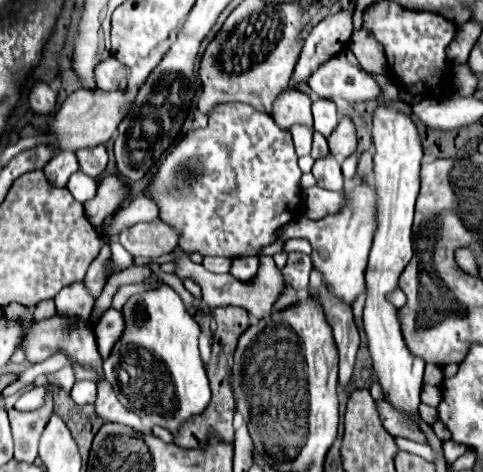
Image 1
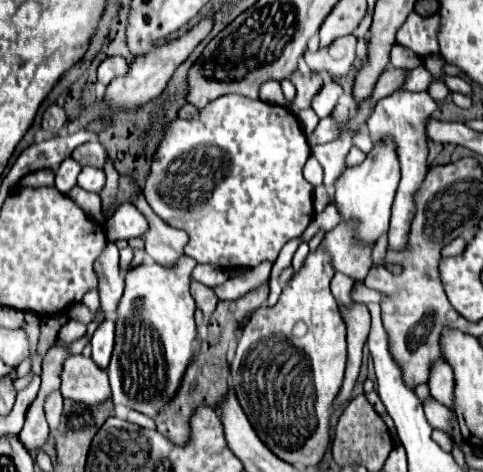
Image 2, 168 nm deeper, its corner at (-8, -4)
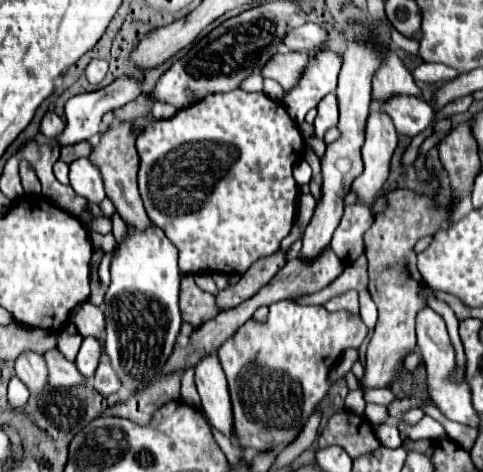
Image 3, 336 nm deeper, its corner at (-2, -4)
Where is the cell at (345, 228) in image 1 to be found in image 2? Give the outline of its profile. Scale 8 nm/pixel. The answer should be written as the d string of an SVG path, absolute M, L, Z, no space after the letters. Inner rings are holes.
M384 141L384 145L374 145L374 149L366 155L366 161L358 167L346 167L340 175L340 179L334 181L336 189L336 203L342 213L342 221L358 219L360 225L356 229L356 235L364 243L376 241L382 233L388 231L390 223L390 207L398 189L400 181L400 163L396 161L396 149Z

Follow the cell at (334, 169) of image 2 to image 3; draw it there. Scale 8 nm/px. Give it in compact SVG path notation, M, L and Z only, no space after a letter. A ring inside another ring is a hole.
M332 93L332 95L326 95L322 103L318 103L318 115L314 121L316 137L324 139L326 131L336 125L338 125L338 101L336 101L336 95Z

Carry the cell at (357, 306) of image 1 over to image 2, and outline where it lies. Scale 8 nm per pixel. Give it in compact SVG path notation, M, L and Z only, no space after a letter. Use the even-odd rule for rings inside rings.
M387 234L382 235L372 252L372 265L378 265L380 263L384 263L384 257L386 255L388 245L388 237Z

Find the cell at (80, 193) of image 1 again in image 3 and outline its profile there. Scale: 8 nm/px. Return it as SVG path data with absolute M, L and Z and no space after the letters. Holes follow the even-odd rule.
M78 159L70 163L70 185L90 203L100 203L106 197L100 169L90 159Z

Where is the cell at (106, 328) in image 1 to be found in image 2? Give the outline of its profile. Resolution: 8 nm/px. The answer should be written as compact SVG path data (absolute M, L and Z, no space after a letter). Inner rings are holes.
M106 319L94 331L94 361L96 365L100 365L100 369L108 367L112 345L114 345L114 321Z

